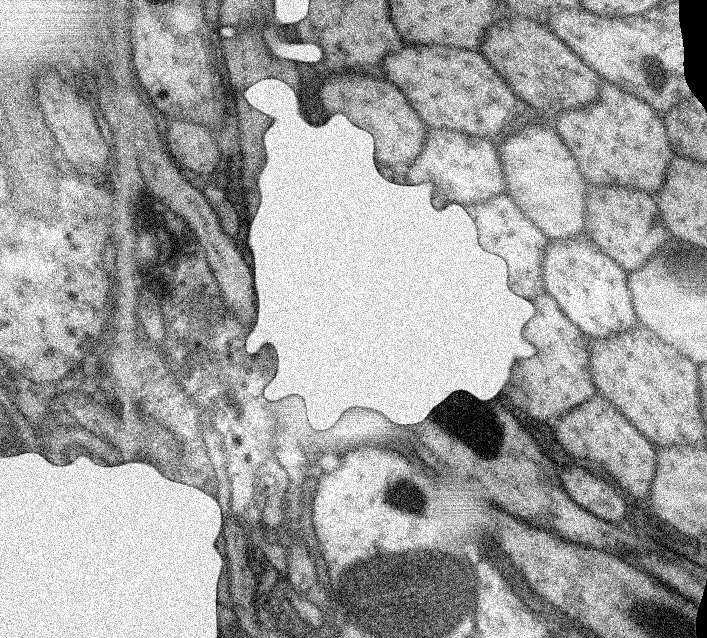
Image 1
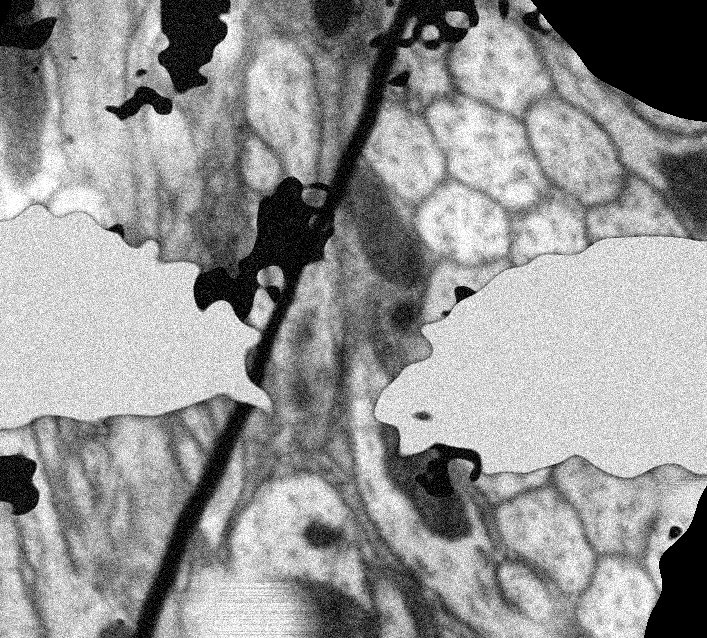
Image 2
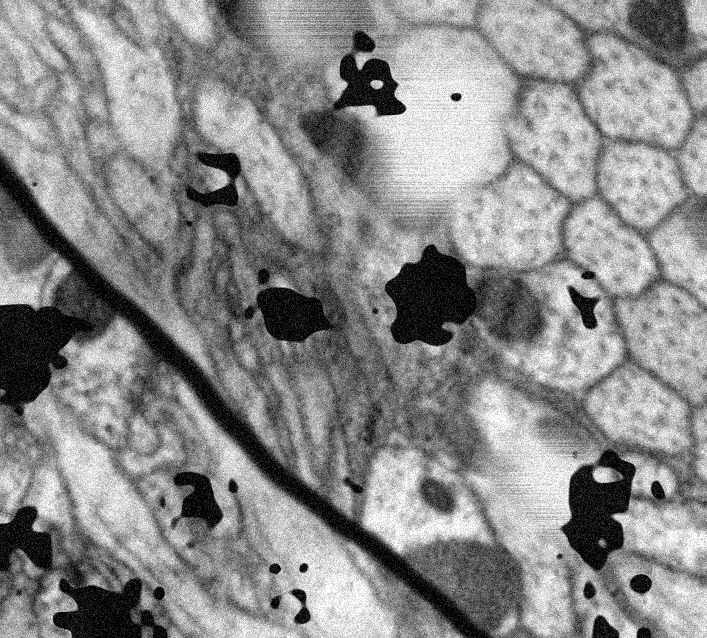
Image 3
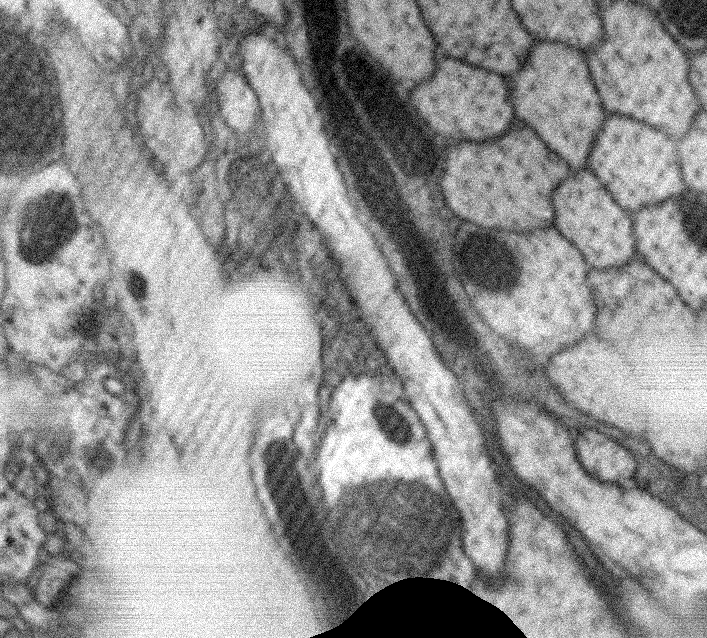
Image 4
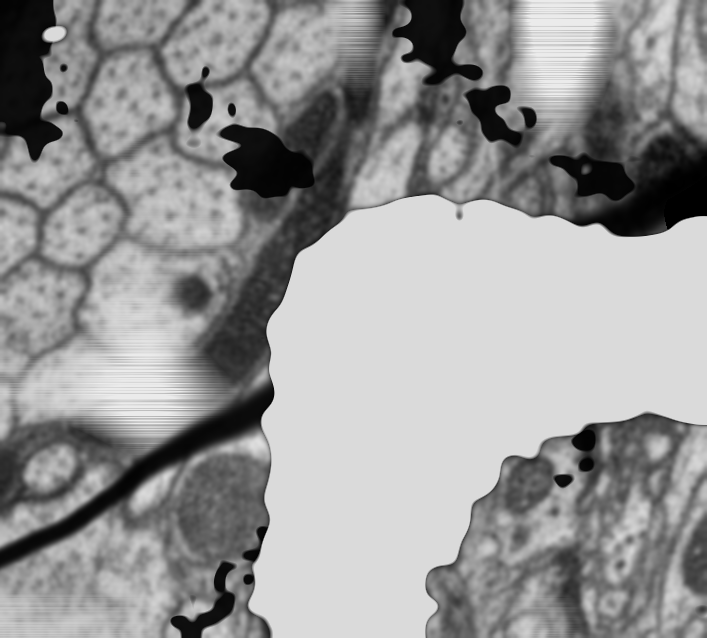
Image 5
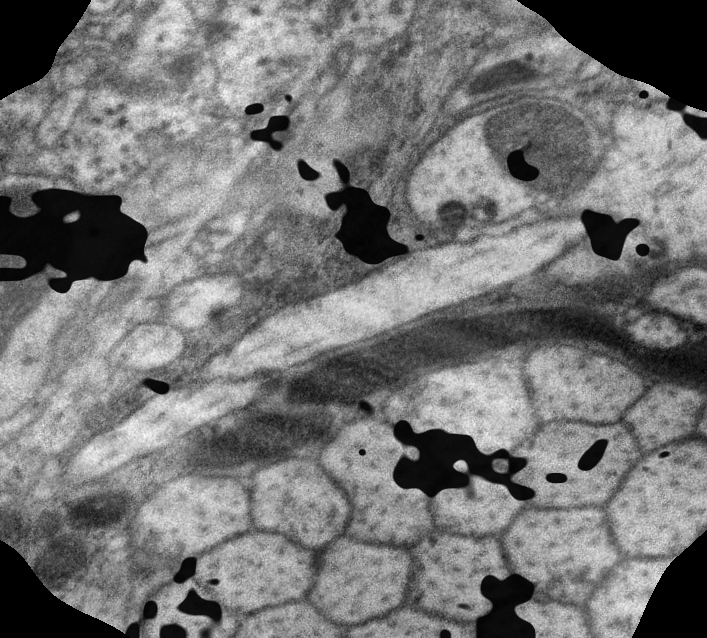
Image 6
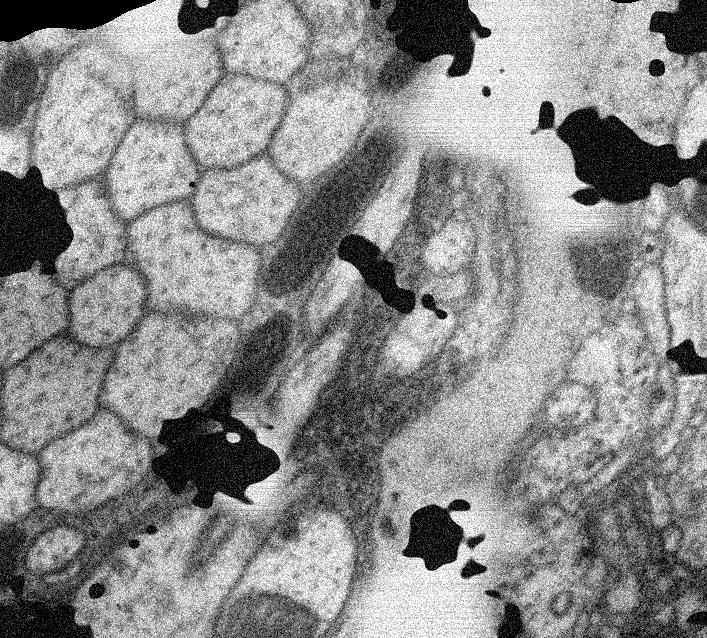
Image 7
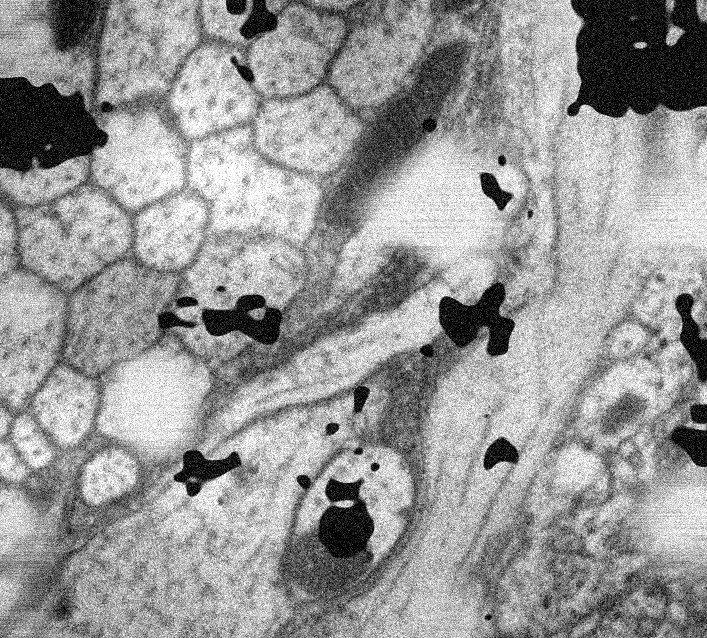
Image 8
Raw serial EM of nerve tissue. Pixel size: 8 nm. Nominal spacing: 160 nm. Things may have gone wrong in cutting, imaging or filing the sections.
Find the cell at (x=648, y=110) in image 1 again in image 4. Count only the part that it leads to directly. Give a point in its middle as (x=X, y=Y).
(x=642, y=73)

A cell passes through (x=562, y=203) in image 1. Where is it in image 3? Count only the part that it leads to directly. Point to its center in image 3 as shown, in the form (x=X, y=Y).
(x=549, y=131)

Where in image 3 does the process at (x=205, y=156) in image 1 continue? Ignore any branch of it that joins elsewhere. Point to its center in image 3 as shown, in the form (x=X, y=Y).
(x=221, y=179)

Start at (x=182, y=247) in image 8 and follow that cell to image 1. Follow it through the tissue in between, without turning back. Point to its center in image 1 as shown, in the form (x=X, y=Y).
(x=593, y=289)

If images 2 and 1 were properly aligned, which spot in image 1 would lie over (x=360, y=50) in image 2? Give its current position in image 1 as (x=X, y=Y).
(x=243, y=17)

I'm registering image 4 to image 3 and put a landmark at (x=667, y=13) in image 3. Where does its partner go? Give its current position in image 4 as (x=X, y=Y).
(x=700, y=15)

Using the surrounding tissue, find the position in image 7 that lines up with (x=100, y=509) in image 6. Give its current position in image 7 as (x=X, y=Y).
(x=390, y=81)

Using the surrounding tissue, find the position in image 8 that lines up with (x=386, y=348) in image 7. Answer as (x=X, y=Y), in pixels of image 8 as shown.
(x=438, y=282)

